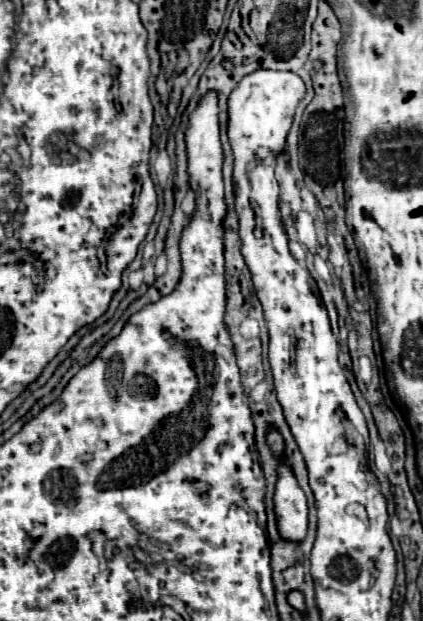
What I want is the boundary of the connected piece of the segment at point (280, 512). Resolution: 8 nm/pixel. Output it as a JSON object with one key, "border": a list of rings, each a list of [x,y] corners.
{"border":[[[287,466],[279,470],[279,482],[275,490],[275,514],[277,526],[285,540],[303,540],[307,534],[307,498],[297,486],[293,472]]]}

